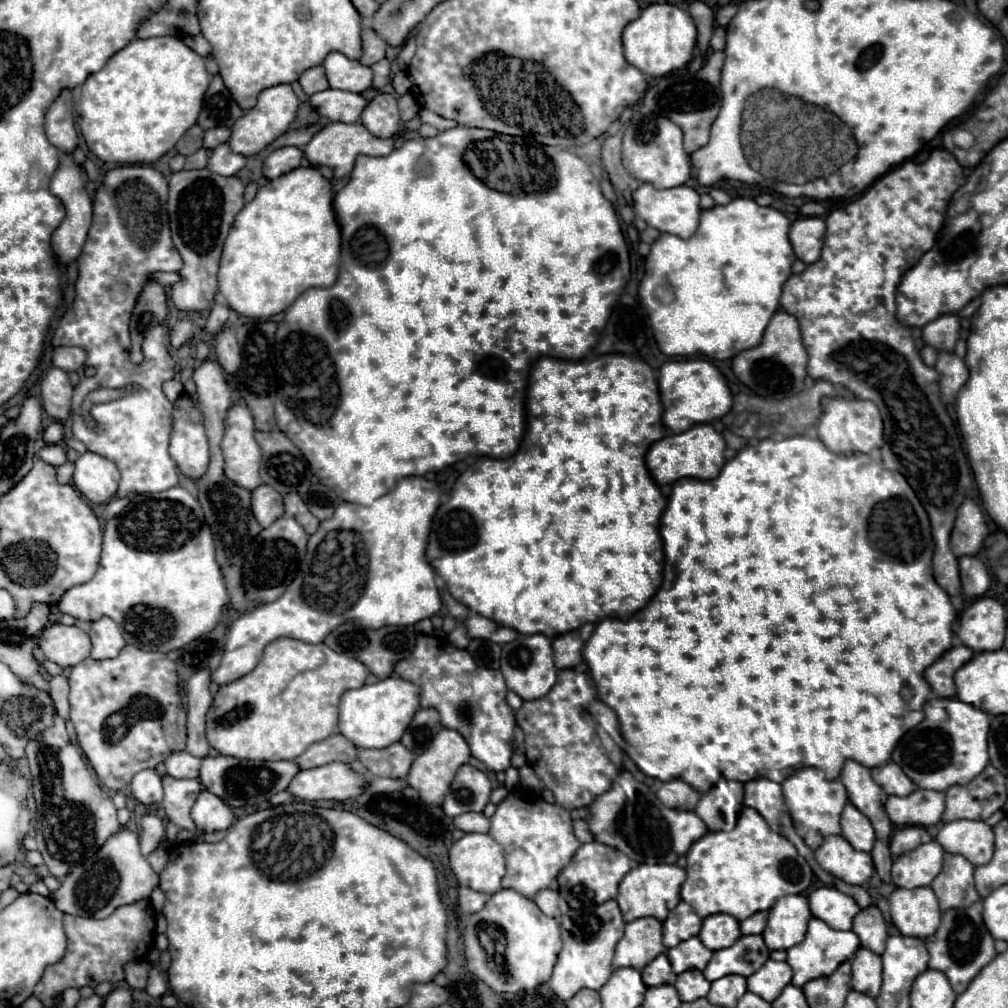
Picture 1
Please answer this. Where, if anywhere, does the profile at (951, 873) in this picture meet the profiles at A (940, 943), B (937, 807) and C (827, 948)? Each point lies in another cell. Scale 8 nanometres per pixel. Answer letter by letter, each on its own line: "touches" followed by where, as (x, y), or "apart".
A: touches (961, 908)
B: apart
C: apart

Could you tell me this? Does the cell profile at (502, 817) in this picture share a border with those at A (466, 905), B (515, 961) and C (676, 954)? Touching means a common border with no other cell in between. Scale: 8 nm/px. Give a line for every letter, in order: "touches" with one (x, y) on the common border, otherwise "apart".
A: apart
B: touches (518, 893)
C: apart

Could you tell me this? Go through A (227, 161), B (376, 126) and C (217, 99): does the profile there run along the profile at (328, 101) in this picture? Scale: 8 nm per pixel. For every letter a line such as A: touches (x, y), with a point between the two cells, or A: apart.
A: apart
B: touches (362, 110)
C: apart

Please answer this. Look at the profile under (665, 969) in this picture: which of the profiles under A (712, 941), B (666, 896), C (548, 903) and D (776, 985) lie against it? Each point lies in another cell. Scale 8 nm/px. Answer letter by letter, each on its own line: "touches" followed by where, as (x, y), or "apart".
A: apart
B: apart
C: apart
D: apart

